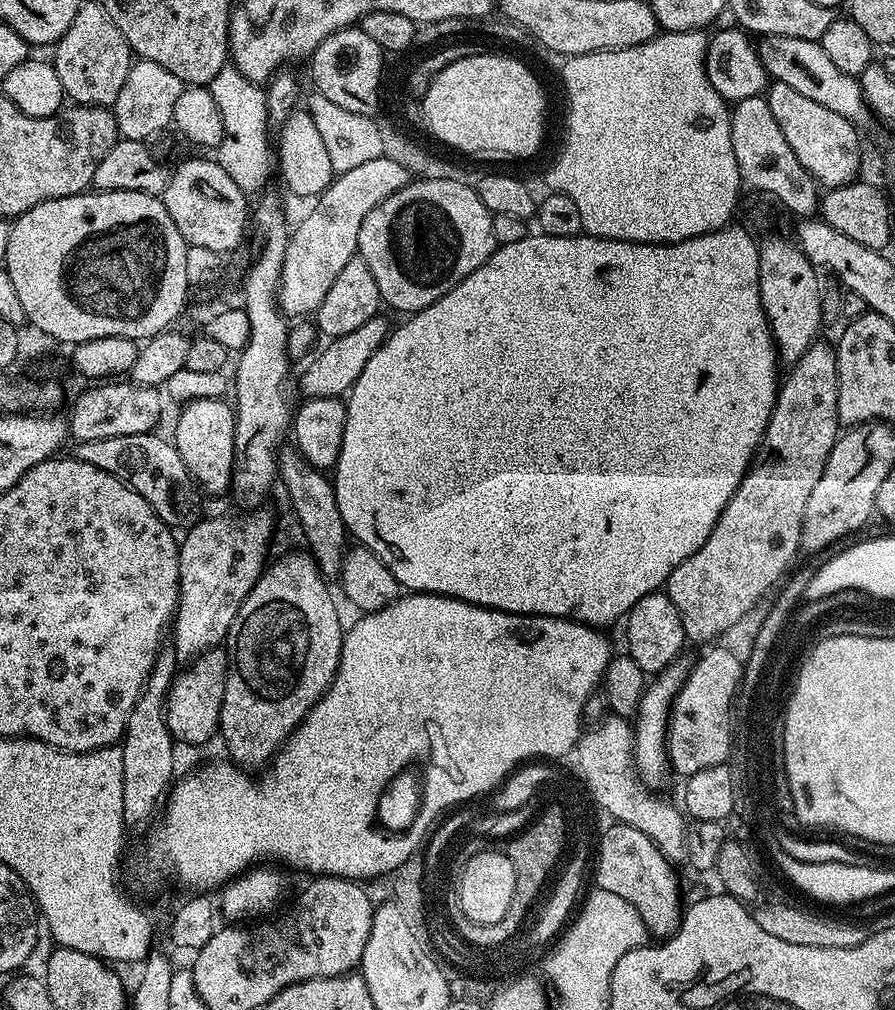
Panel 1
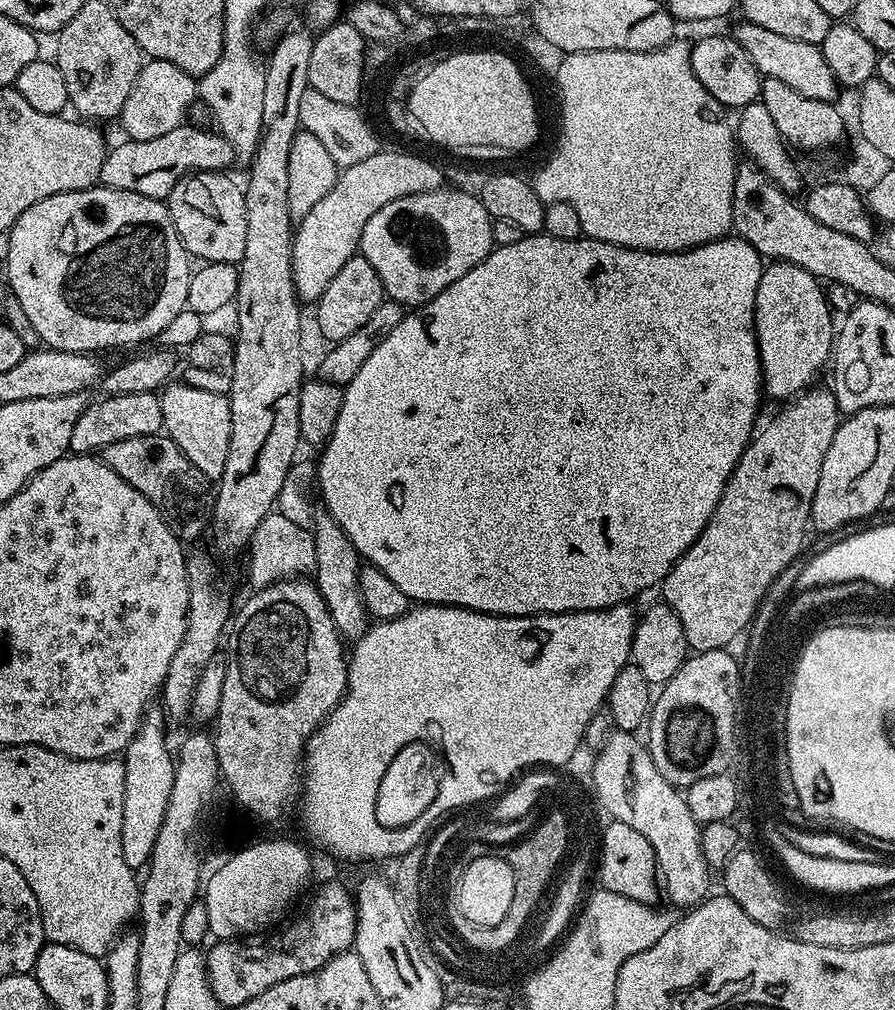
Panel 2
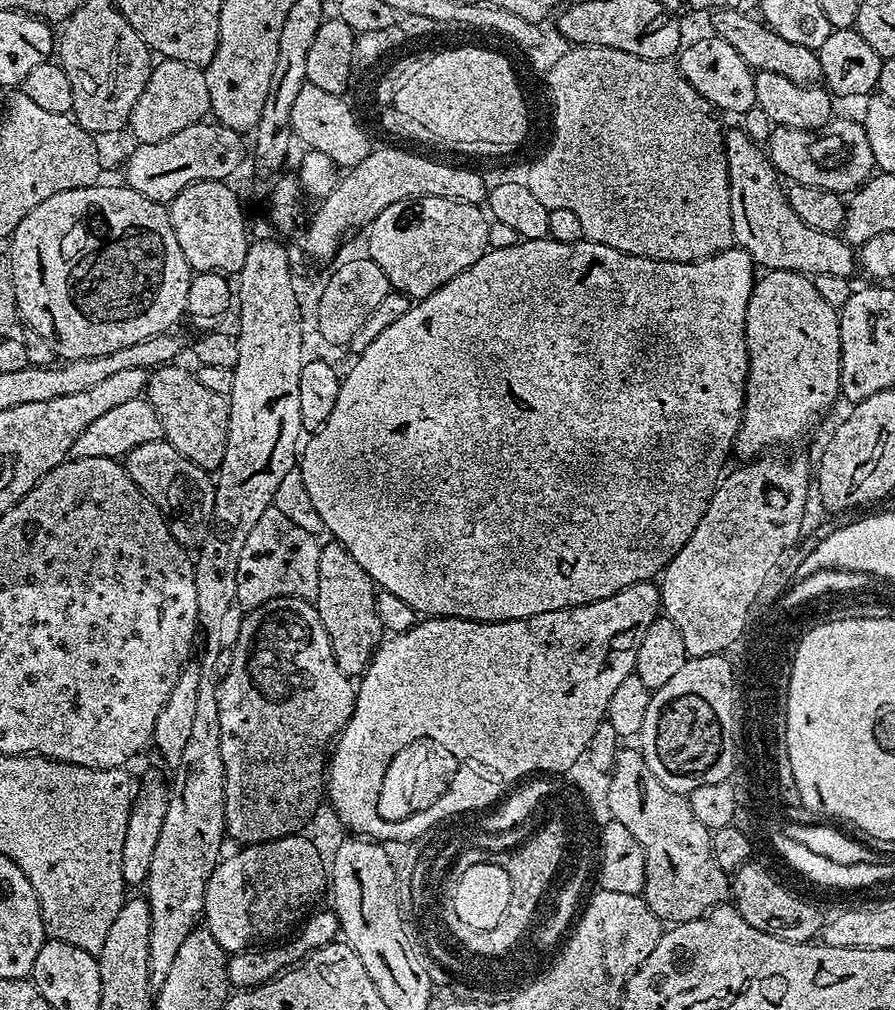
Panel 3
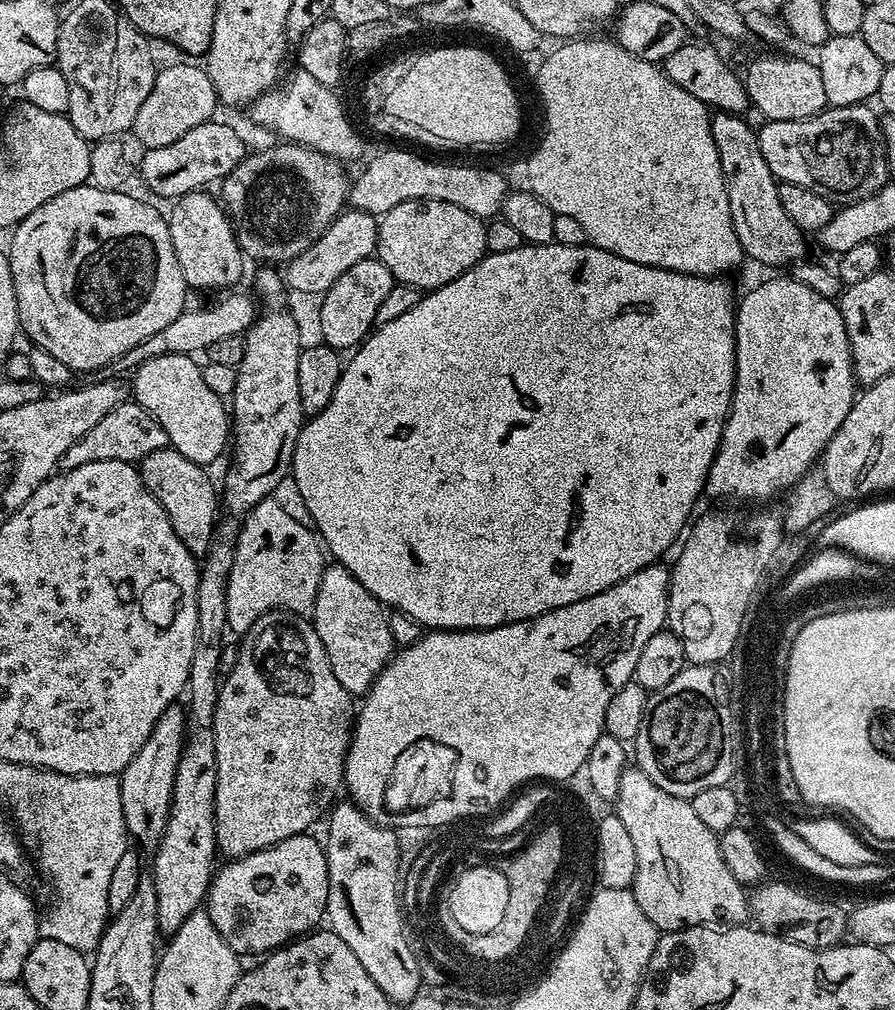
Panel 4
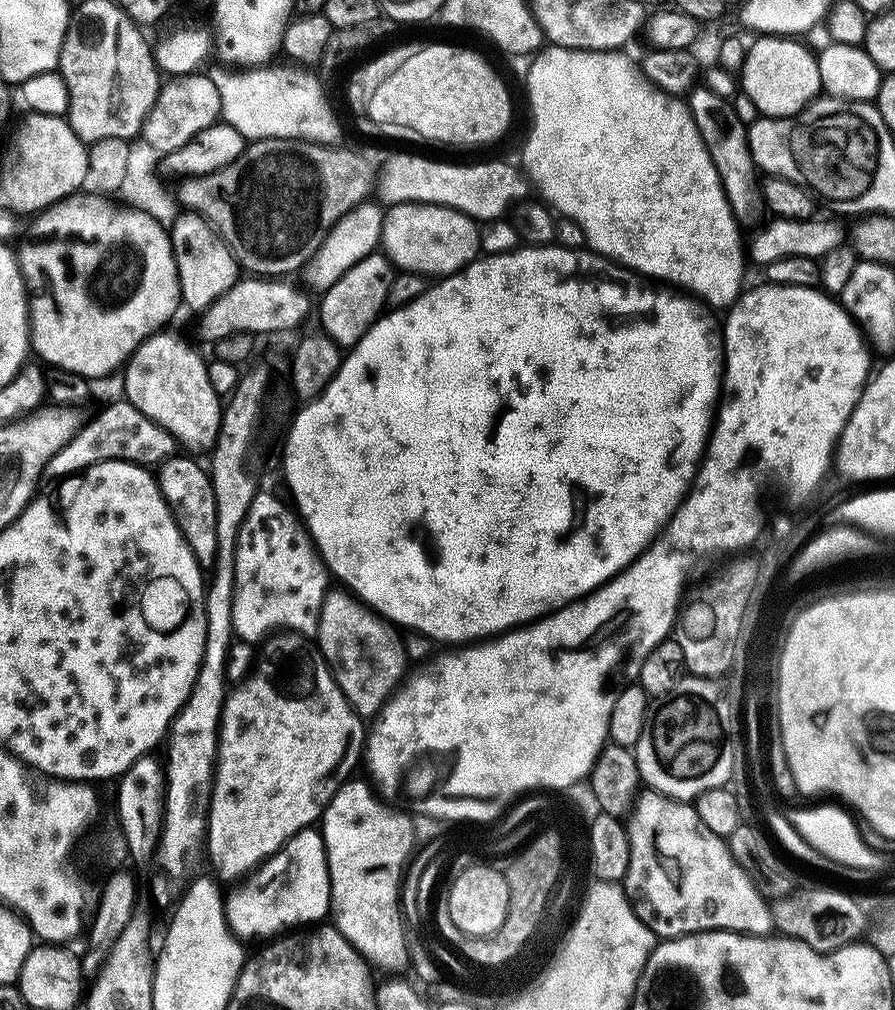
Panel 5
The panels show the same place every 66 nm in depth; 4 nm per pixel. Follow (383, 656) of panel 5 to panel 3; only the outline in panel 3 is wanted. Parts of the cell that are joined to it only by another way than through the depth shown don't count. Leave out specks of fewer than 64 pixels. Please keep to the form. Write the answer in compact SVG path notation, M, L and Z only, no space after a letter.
M335 542L325 543L321 547L314 603L318 618L322 618L322 626L326 626L326 634L334 650L334 662L338 662L338 670L342 670L342 674L349 678L359 677L368 669L372 655L376 653L376 647L380 645L386 632L375 608L377 593L376 585L366 574L366 570L362 570L362 566L354 562L350 550Z

